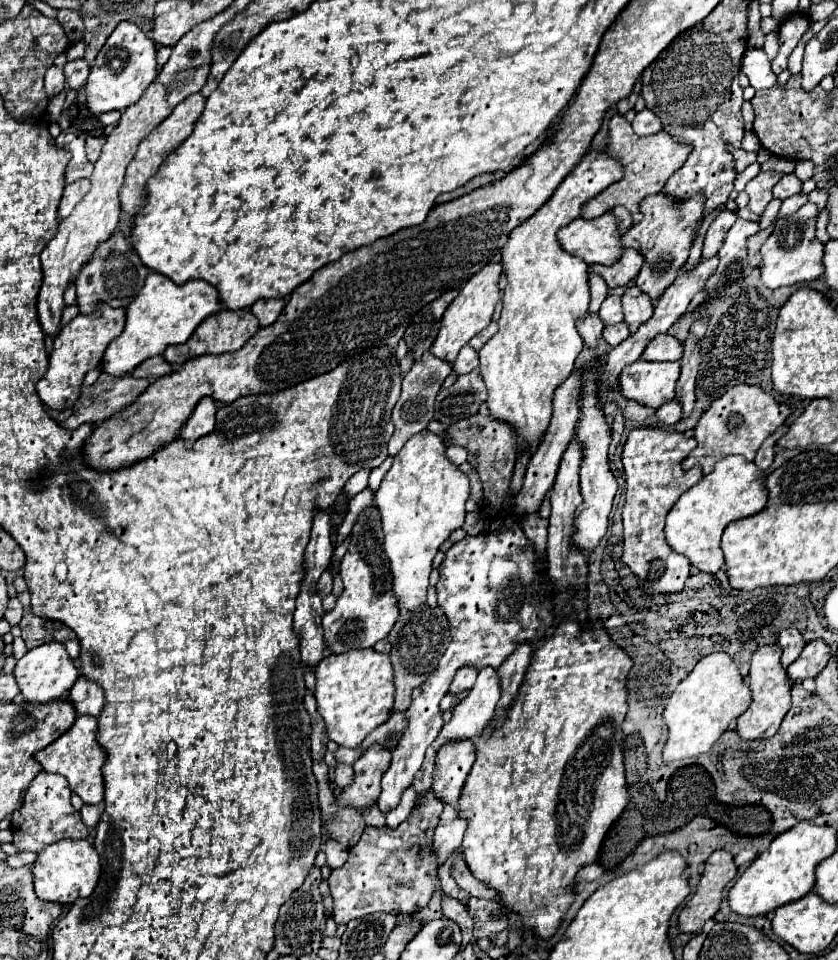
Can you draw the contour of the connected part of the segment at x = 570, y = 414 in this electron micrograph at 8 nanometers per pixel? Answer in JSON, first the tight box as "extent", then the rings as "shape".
{"extent":[515,370,581,516],"shape":[[[575,370],[555,392],[551,424],[549,424],[547,432],[543,434],[543,440],[541,440],[537,452],[531,456],[531,462],[527,466],[523,488],[515,500],[515,516],[523,516],[523,512],[537,512],[543,496],[553,488],[561,456],[575,436],[575,424],[579,420],[579,398],[581,398],[581,380],[579,380],[579,370]]]}

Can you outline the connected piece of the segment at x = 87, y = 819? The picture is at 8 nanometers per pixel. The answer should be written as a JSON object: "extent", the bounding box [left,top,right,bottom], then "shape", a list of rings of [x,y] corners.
{"extent":[81,802,103,826],"shape":[[[99,802],[99,804],[95,804],[95,806],[91,806],[91,804],[83,804],[83,808],[81,808],[81,816],[83,816],[83,822],[87,824],[87,826],[97,826],[97,822],[99,822],[99,818],[101,818],[101,814],[103,814],[103,802]]]}

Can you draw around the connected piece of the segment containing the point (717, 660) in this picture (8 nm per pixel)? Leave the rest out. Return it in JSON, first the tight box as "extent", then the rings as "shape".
{"extent":[663,652,751,762],"shape":[[[713,652],[697,662],[693,672],[679,682],[669,704],[663,712],[663,720],[669,726],[669,740],[663,750],[663,760],[673,762],[687,756],[709,752],[721,738],[729,724],[739,718],[751,704],[751,690],[739,674],[735,662],[725,652]]]}

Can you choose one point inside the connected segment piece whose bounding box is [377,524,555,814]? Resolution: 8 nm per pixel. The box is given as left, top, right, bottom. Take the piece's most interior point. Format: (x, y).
(494, 589)

